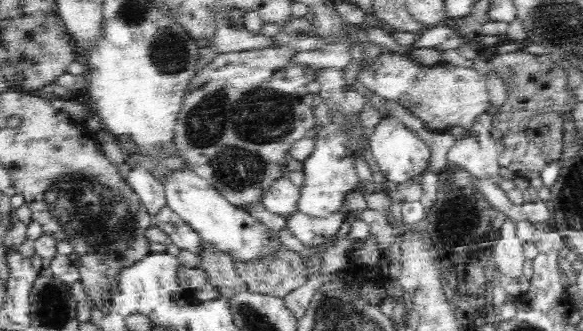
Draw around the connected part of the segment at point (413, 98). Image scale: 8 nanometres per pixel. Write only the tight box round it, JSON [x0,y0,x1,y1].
[357,49,490,133]

